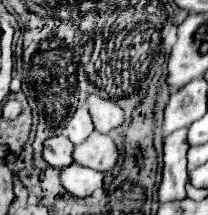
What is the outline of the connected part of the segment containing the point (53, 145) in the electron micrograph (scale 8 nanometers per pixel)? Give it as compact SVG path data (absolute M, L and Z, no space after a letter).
M53 136L53 138L45 140L43 156L51 166L67 168L73 164L73 144L65 136Z

